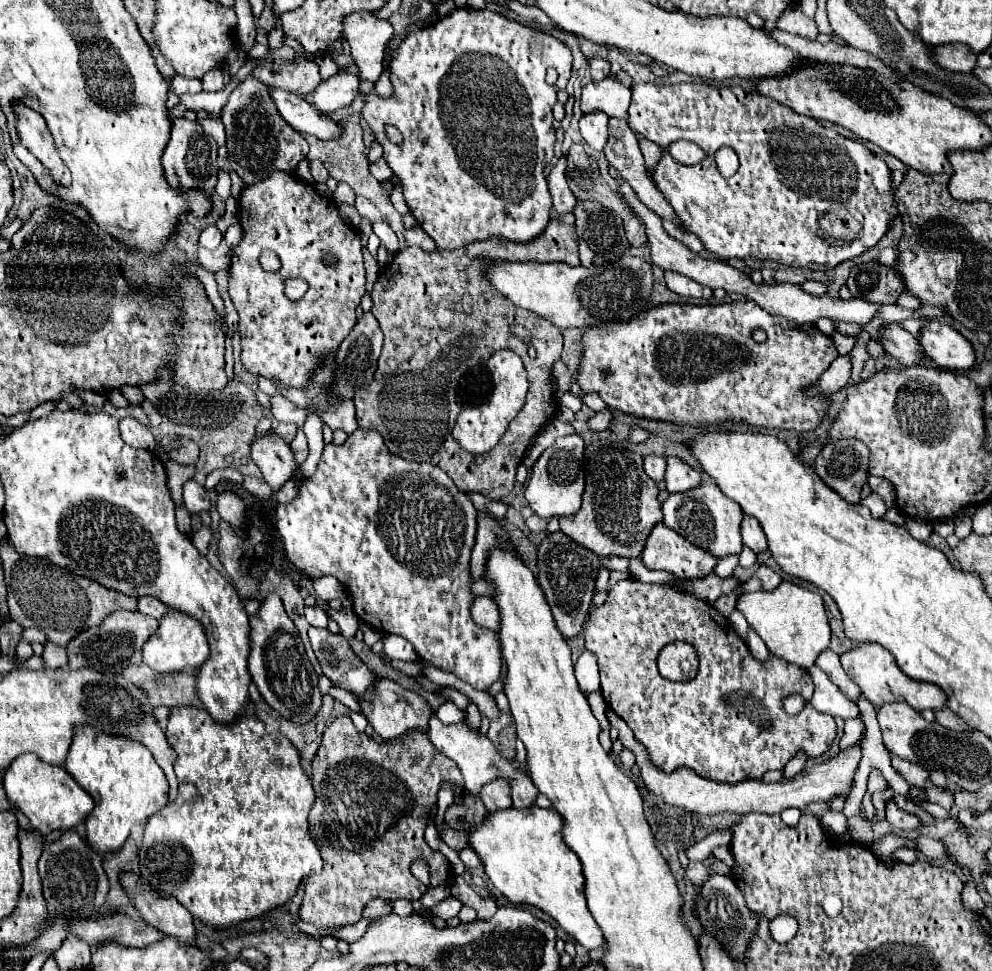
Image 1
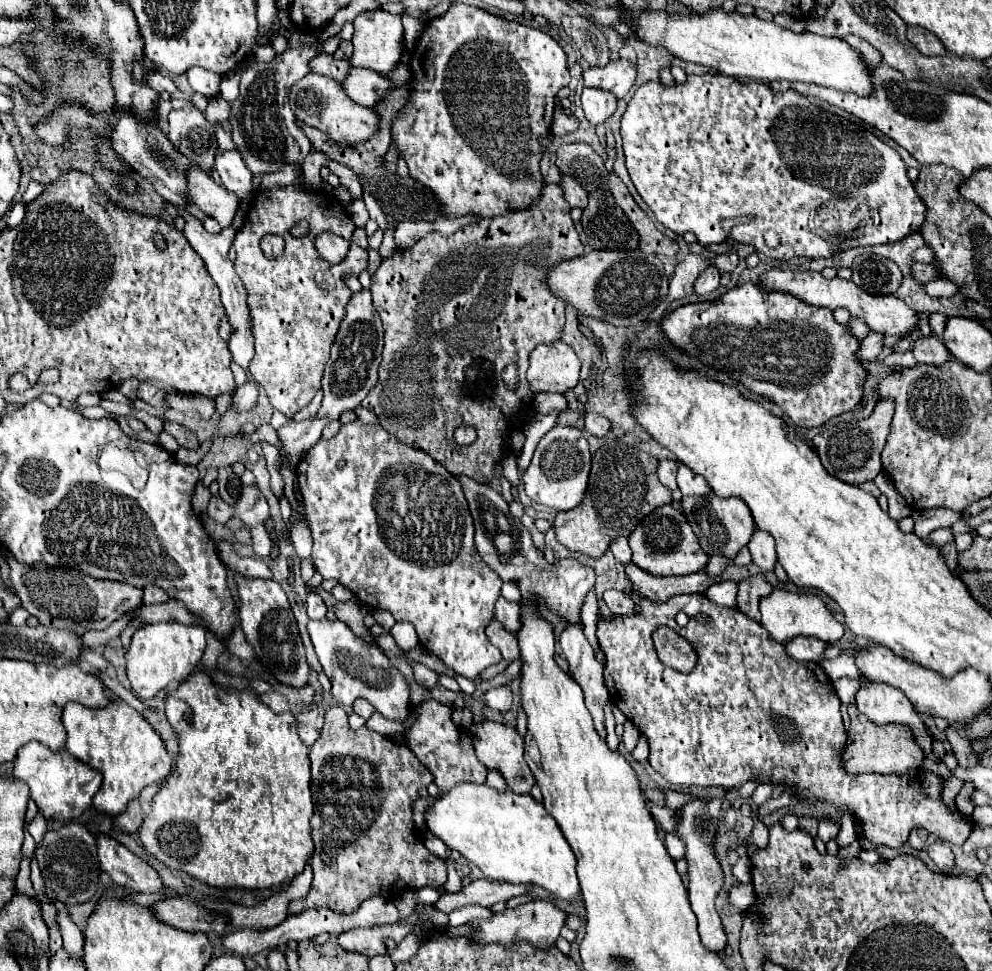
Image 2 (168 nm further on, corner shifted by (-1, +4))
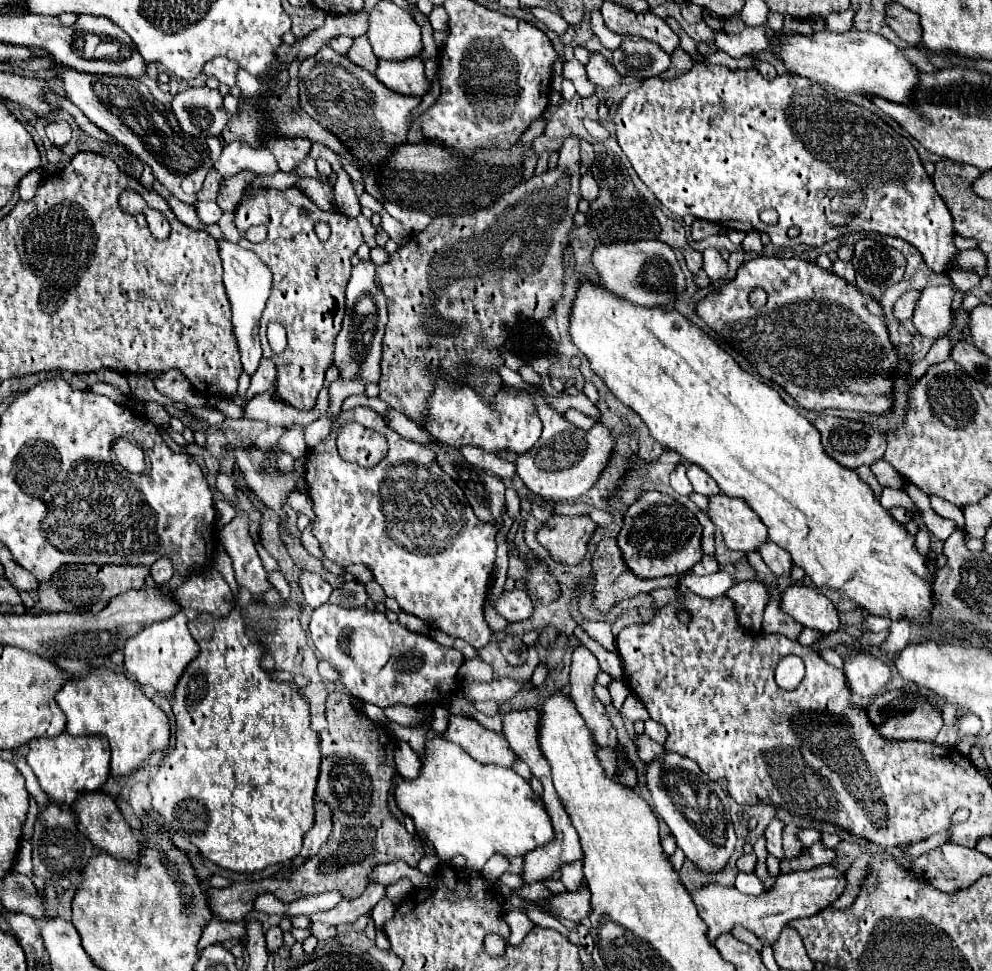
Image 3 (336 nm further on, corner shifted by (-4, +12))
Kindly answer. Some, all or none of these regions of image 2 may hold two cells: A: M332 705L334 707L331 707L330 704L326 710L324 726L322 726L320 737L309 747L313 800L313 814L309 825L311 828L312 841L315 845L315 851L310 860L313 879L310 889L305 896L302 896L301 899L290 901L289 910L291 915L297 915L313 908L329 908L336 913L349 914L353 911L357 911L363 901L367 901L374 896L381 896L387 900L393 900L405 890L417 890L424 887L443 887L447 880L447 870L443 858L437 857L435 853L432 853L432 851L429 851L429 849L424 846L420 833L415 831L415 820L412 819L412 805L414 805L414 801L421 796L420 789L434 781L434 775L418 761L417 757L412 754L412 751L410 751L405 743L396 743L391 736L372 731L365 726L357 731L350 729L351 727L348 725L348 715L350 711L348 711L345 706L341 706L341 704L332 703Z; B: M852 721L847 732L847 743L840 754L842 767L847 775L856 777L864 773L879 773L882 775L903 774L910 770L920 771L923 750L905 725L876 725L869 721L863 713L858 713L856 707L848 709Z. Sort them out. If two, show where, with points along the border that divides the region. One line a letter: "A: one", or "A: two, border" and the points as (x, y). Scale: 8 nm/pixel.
A: one
B: one

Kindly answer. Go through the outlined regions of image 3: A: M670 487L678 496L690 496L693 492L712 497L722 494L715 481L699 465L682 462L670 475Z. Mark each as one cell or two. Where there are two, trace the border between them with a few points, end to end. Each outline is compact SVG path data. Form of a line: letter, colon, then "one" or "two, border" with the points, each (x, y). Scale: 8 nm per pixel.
A: two, border (687, 463), (685, 465), (685, 473), (694, 491)

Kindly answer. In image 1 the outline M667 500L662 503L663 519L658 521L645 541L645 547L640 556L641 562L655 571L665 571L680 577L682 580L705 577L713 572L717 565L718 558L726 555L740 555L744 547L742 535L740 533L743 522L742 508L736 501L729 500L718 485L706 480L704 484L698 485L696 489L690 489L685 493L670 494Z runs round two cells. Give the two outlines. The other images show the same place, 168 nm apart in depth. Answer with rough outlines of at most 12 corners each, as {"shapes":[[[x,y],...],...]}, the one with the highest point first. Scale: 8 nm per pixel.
{"shapes":[[[706,480],[663,523],[715,558],[740,555],[742,508]],[[658,521],[641,562],[682,580],[705,577],[718,558]]]}

